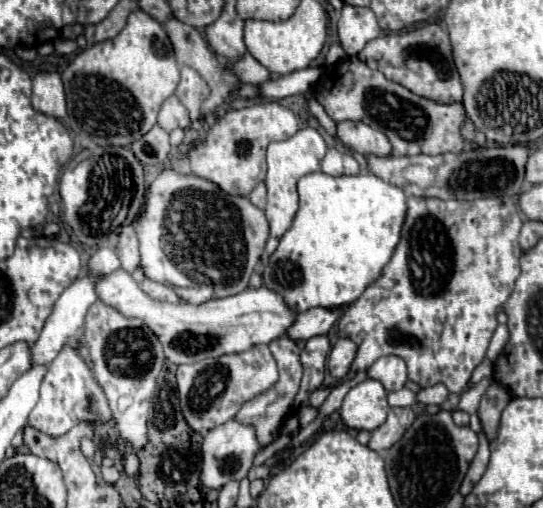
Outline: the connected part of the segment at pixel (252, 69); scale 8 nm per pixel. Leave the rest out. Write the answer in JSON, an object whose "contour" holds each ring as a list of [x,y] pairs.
{"contour":[[[246,53],[242,59],[234,61],[232,69],[238,73],[238,77],[240,77],[244,83],[254,83],[254,85],[258,85],[258,83],[270,81],[270,77],[272,77],[270,71],[268,71],[264,65],[260,65],[250,53]]]}

